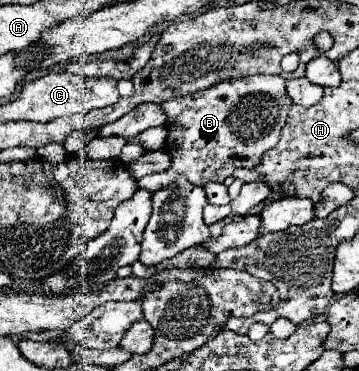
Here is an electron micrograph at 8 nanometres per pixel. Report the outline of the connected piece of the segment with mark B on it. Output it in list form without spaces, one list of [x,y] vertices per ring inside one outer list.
[[[246,76],[246,78],[234,78],[224,80],[222,84],[216,84],[214,88],[208,88],[206,92],[194,92],[194,96],[178,96],[178,100],[168,100],[162,104],[162,110],[166,112],[166,152],[170,152],[172,164],[168,170],[152,176],[144,176],[138,180],[138,186],[156,192],[170,184],[174,184],[174,178],[184,176],[190,184],[206,186],[208,182],[224,182],[226,176],[232,176],[240,168],[254,170],[264,152],[274,148],[280,140],[280,132],[286,124],[288,110],[292,106],[292,100],[286,94],[286,80],[282,76]]]

